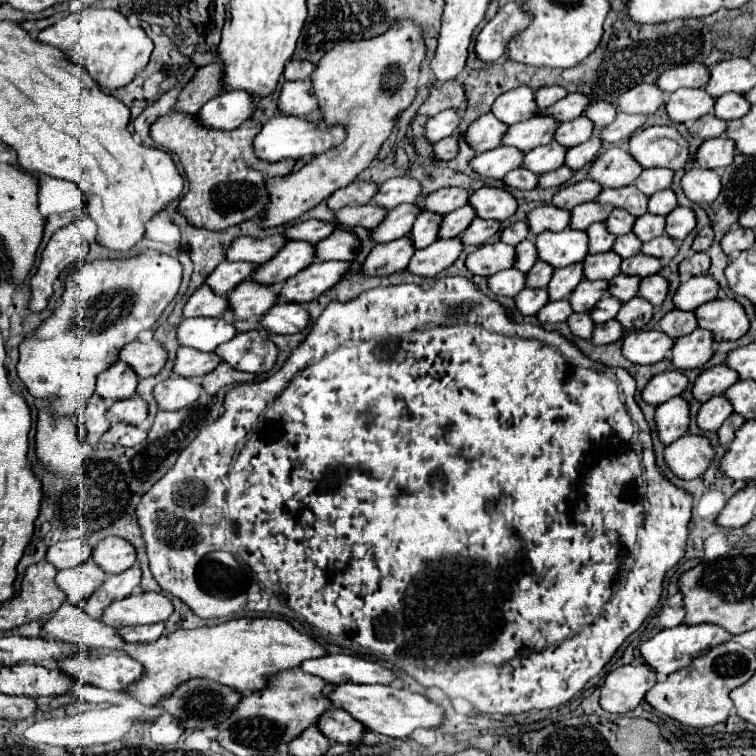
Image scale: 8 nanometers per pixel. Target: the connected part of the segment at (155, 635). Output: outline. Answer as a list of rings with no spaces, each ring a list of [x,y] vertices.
[[[155,623],[155,625],[141,625],[141,627],[123,627],[117,629],[119,637],[125,643],[151,643],[159,639],[165,631],[165,623]]]

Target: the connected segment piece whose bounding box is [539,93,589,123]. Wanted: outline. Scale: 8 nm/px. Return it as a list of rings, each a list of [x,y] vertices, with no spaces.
[[[569,93],[559,103],[551,105],[551,107],[547,107],[547,111],[539,111],[539,113],[547,115],[547,117],[555,117],[555,121],[559,121],[559,123],[565,123],[565,121],[571,121],[571,119],[577,119],[579,115],[583,115],[587,105],[589,105],[589,99],[585,95]]]

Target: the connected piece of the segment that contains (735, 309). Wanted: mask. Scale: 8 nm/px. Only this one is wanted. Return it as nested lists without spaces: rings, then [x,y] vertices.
[[[713,299],[695,309],[699,329],[713,333],[717,341],[735,341],[749,329],[745,309],[735,299]]]

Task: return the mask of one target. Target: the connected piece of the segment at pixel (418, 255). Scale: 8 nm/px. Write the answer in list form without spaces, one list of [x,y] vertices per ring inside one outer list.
[[[437,239],[429,247],[415,251],[407,271],[419,277],[435,277],[455,263],[461,249],[463,245],[459,243],[459,239]]]

